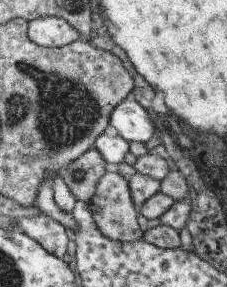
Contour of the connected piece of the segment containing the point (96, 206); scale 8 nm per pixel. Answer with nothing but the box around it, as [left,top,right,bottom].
[88,168,142,242]

